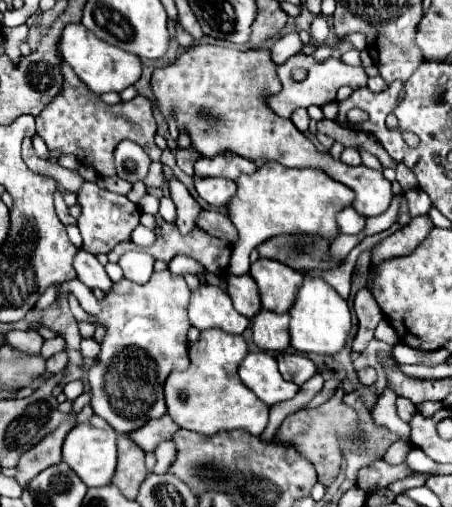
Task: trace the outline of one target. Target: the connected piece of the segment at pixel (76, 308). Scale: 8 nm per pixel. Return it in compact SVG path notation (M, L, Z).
M68 295L68 303L70 303L70 309L74 313L74 317L78 321L88 321L88 323L94 323L94 317L90 317L88 313L84 313L84 309L78 305L78 299L74 299L74 295Z

